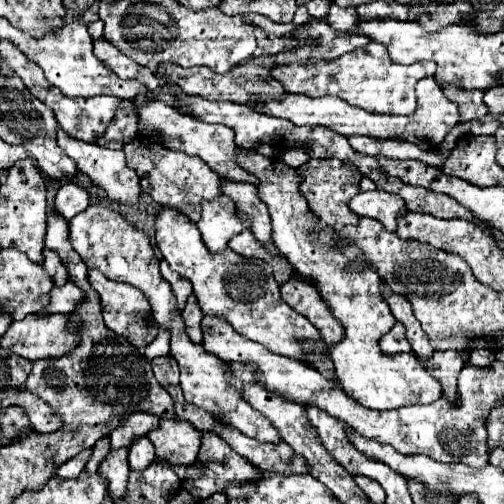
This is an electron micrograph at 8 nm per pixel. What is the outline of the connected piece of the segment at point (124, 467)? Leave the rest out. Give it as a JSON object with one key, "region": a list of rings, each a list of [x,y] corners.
{"region":[[[111,450],[107,458],[101,462],[99,472],[107,474],[109,492],[113,498],[123,498],[123,492],[127,490],[127,476],[129,476],[129,462],[127,462],[127,450]]]}

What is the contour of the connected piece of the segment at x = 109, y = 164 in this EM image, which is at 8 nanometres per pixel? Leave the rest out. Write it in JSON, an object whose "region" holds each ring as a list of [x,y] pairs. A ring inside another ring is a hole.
{"region":[[[61,128],[57,130],[57,142],[59,142],[59,148],[63,148],[65,154],[77,164],[77,168],[79,168],[81,172],[85,172],[85,174],[93,180],[93,184],[101,186],[101,188],[107,192],[109,200],[119,202],[119,204],[129,204],[129,206],[137,204],[139,192],[141,192],[139,176],[135,174],[135,170],[131,170],[131,168],[127,166],[123,150],[109,150],[109,148],[101,148],[101,146],[97,146],[97,144],[79,142],[79,140],[67,136]]]}

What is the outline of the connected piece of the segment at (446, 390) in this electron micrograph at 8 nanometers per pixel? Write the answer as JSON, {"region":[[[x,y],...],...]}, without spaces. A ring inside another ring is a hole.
{"region":[[[435,350],[431,358],[421,360],[421,366],[427,368],[427,372],[437,378],[437,382],[441,384],[443,394],[455,404],[457,402],[457,376],[461,372],[461,368],[465,366],[461,352],[459,350]]]}

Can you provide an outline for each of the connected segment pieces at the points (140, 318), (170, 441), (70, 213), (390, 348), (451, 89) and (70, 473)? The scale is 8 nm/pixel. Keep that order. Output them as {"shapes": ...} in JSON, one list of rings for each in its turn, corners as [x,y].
{"shapes":[[[[89,268],[89,282],[93,286],[93,290],[101,296],[101,308],[103,308],[103,320],[105,320],[105,326],[109,330],[115,330],[115,334],[123,336],[129,340],[129,344],[133,344],[135,348],[141,348],[141,346],[147,346],[151,344],[157,334],[159,334],[159,326],[157,322],[153,320],[151,322],[151,306],[145,298],[145,294],[137,288],[133,288],[131,284],[119,284],[119,282],[113,282],[109,278],[105,278],[99,270],[95,268]]],[[[163,418],[159,428],[147,434],[157,458],[171,466],[193,464],[201,448],[201,436],[203,434],[191,422],[179,418]]],[[[75,182],[63,184],[59,188],[59,194],[55,196],[55,210],[65,220],[71,220],[75,214],[83,212],[87,206],[89,206],[89,192]]],[[[395,322],[393,330],[381,338],[379,346],[385,354],[410,353],[412,351],[409,341],[405,338],[405,326],[401,322]]],[[[443,86],[443,92],[449,100],[459,104],[461,122],[469,122],[475,118],[483,118],[487,114],[487,106],[483,102],[483,90],[465,90],[461,86]]],[[[81,450],[77,456],[73,456],[69,462],[65,462],[59,470],[57,470],[57,476],[61,478],[77,478],[79,472],[85,468],[87,460],[91,458],[91,450]]]]}

